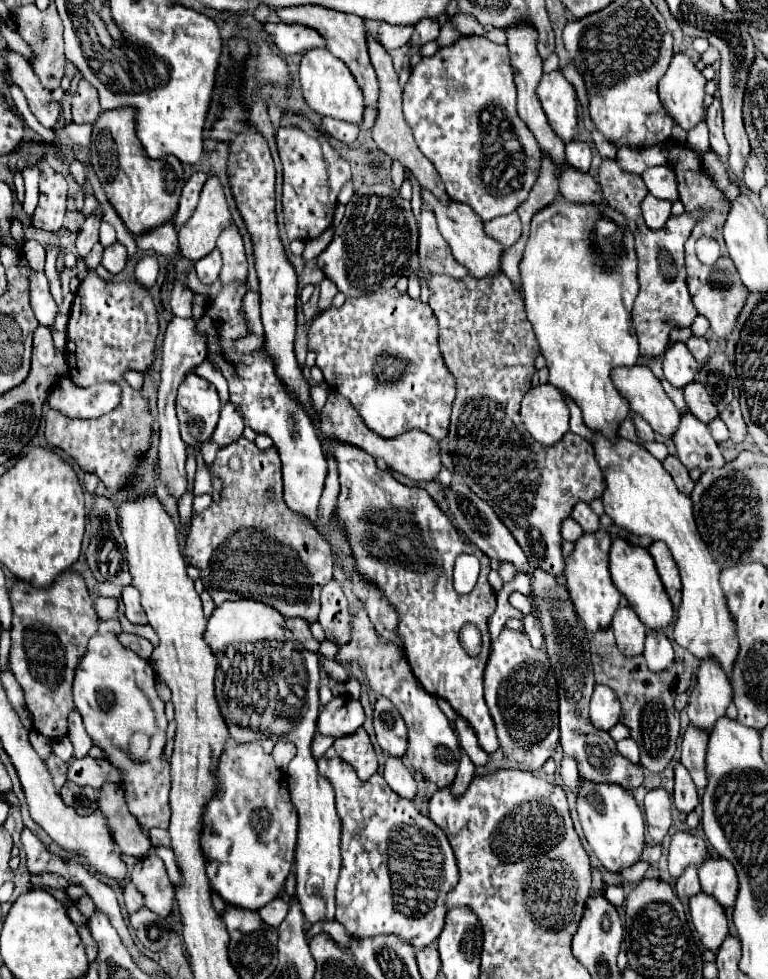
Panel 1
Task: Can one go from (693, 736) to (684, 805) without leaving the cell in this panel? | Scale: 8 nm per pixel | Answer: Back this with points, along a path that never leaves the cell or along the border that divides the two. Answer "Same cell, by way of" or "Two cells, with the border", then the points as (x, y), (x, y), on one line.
Two cells, with the border (680, 761), (682, 761), (688, 773), (692, 776), (698, 791)

